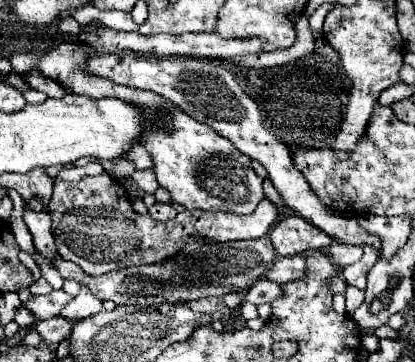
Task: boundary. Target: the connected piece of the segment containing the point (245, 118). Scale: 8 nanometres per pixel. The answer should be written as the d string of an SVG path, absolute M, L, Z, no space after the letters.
M100 54L100 56L94 56L88 60L88 64L84 66L84 72L88 76L106 78L106 80L120 84L120 86L138 88L138 90L152 90L152 92L160 94L162 98L176 104L182 112L186 112L194 120L210 124L212 128L216 128L216 132L220 132L222 136L228 136L228 140L232 140L232 144L236 144L236 148L242 154L250 156L252 160L262 162L268 170L268 178L272 180L274 188L278 190L280 198L298 216L302 216L304 220L308 220L310 224L314 224L316 228L320 228L322 232L332 236L334 240L340 240L348 246L366 246L368 244L368 246L374 246L378 252L382 250L380 236L360 228L356 216L338 214L336 210L324 206L318 200L318 196L312 194L310 184L294 166L294 162L290 158L290 150L284 144L280 144L278 138L272 136L264 128L258 104L248 94L244 94L244 90L236 82L234 74L220 60L192 58L192 56L188 56L188 58L144 58L138 54L124 54L124 56Z

